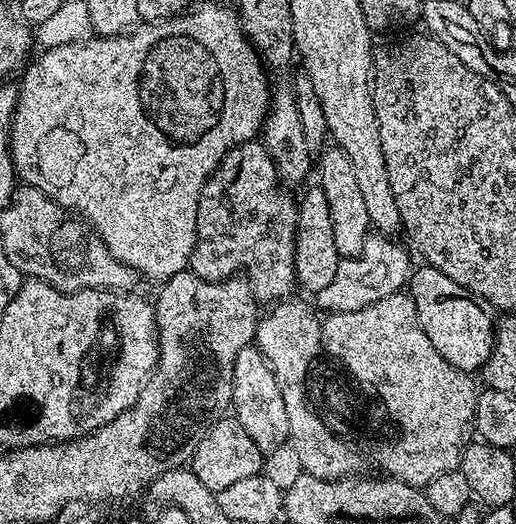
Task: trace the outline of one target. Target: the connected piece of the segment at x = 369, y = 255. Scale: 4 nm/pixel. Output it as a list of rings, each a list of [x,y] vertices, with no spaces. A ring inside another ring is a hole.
[[[379,232],[373,233],[362,244],[362,252],[353,258],[341,258],[338,272],[334,272],[334,280],[326,284],[326,288],[315,291],[315,305],[321,311],[337,314],[338,312],[354,312],[374,304],[378,300],[386,300],[386,296],[394,296],[405,289],[414,269],[414,262],[408,259],[409,251],[396,243],[397,239]]]

